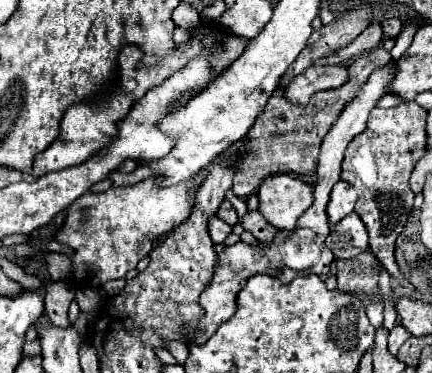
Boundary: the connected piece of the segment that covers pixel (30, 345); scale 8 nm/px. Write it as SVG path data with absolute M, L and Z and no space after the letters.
M31 327L27 331L27 341L23 345L23 357L25 355L39 355L41 353L41 341L39 341L39 329Z

